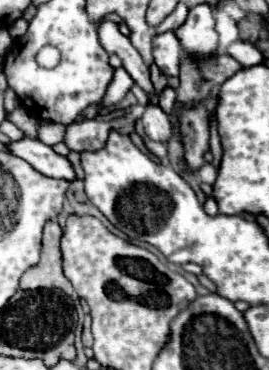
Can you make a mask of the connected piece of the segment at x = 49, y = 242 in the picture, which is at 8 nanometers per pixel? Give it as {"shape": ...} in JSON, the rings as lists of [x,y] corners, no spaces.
{"shape":[[[48,221],[44,225],[44,237],[42,237],[42,253],[40,263],[24,271],[20,277],[20,289],[52,289],[58,287],[66,295],[72,295],[74,289],[70,281],[62,275],[62,257],[60,257],[60,237],[62,229],[58,221]]]}

